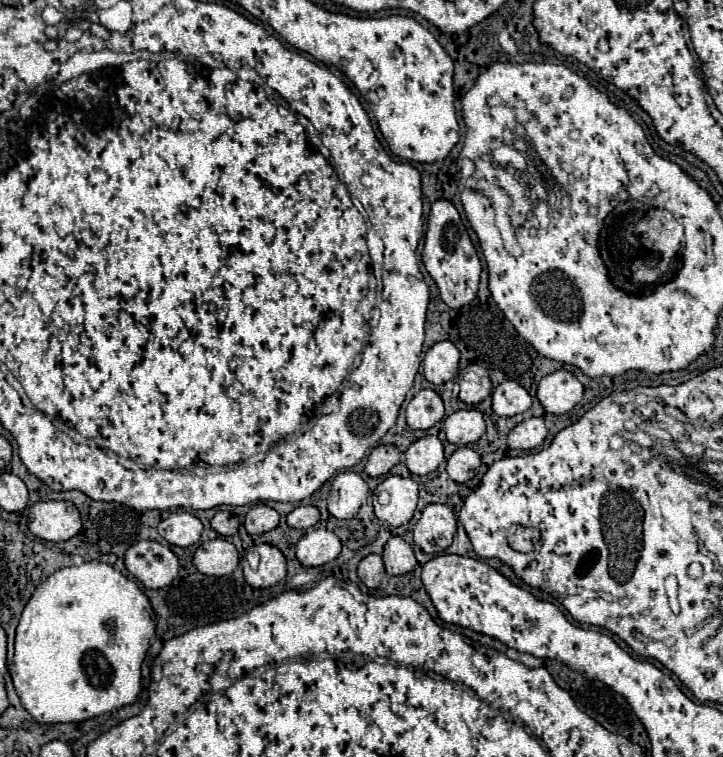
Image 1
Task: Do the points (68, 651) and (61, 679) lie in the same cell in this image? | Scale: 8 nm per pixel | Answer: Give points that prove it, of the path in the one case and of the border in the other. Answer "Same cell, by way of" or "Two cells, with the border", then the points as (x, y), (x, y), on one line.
Same cell, by way of (69, 666)

